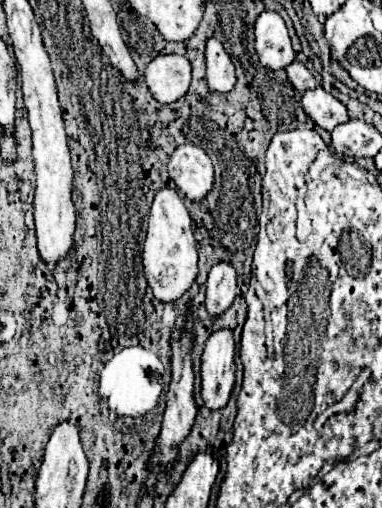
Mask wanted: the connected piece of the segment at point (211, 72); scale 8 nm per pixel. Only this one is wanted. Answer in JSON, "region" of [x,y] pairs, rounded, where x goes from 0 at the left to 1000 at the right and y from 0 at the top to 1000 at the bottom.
{"region":[[[550,75],[539,83],[539,157],[550,177],[560,181],[581,181],[597,185],[613,177],[618,169],[618,134],[602,118],[602,110],[592,106],[586,91],[576,79]]]}

